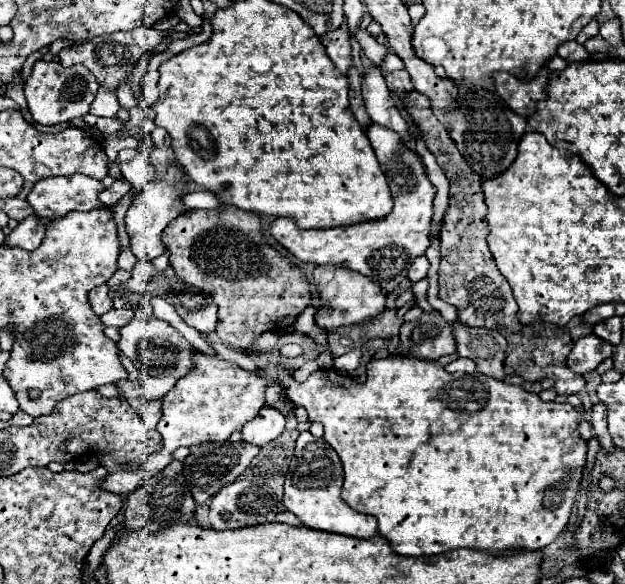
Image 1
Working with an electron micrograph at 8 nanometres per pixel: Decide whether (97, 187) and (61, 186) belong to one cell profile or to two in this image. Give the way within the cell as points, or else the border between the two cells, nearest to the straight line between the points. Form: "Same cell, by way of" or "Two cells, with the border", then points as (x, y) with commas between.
Same cell, by way of (77, 184)

